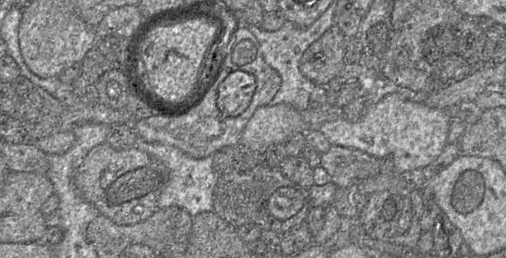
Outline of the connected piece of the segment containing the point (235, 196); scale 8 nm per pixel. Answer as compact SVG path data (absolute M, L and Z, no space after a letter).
M260 165L247 173L220 174L213 191L213 208L213 212L235 228L255 225L262 231L284 235L305 223L312 207L309 189L289 180L279 168Z

